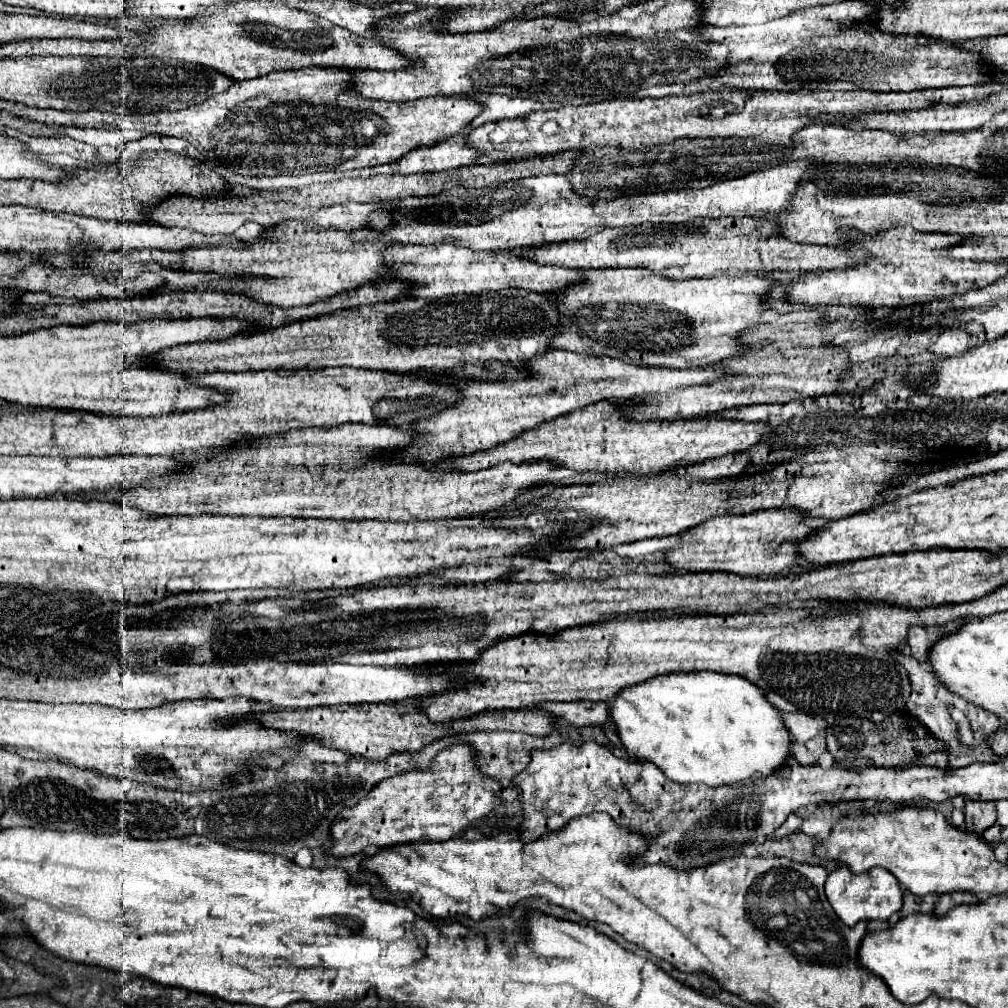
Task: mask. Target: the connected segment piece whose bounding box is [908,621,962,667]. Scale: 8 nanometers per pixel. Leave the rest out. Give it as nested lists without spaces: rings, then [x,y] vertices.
[[[948,623],[942,627],[912,627],[908,631],[908,645],[912,651],[912,657],[918,659],[920,663],[926,663],[930,667],[930,659],[928,653],[932,649],[934,643],[938,643],[942,637],[958,631],[962,627],[962,623]]]

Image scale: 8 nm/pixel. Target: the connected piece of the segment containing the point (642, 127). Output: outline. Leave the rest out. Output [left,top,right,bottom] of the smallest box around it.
[468,89,944,199]

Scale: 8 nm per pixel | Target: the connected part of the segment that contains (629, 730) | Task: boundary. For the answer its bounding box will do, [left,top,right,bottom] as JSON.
[608,673,792,787]

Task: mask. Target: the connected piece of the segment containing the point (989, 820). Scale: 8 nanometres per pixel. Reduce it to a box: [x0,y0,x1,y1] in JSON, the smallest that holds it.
[964,801,996,835]

